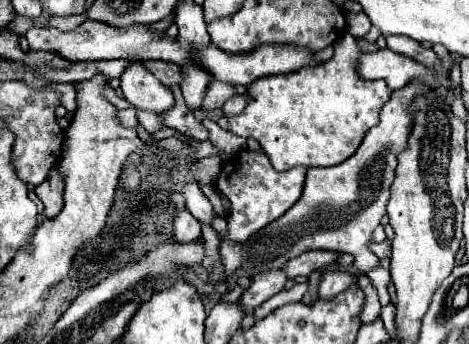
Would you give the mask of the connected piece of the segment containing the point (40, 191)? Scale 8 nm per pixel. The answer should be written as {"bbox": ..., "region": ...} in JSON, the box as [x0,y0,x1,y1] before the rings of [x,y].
{"bbox":[35,167,63,219],"region":[[[57,167],[51,171],[51,175],[45,183],[35,187],[35,195],[45,205],[47,219],[53,219],[61,213],[61,209],[63,209],[63,181],[61,181],[61,173]]]}

